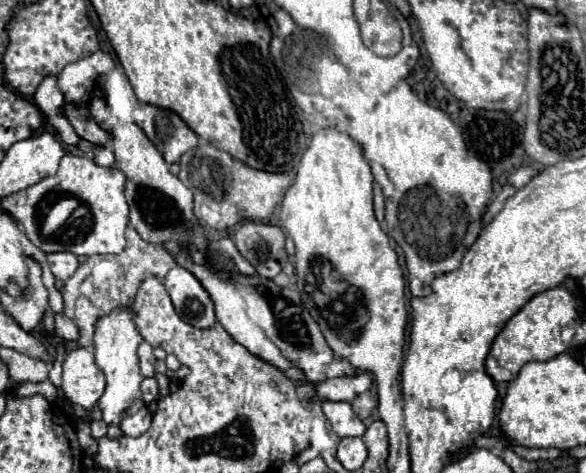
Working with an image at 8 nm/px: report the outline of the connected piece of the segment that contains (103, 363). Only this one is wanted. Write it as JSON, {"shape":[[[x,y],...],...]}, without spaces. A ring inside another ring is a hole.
{"shape":[[[120,305],[112,309],[108,315],[100,317],[94,325],[94,355],[96,365],[106,375],[106,391],[98,401],[98,407],[102,409],[102,419],[106,423],[120,423],[126,415],[134,415],[142,405],[142,393],[140,393],[140,381],[144,379],[138,365],[136,349],[144,339],[140,337],[140,331],[136,329],[132,307]]]}

